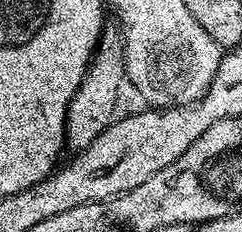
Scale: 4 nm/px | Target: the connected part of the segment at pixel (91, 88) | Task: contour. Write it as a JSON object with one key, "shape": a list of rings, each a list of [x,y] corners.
{"shape":[[[105,26],[100,43],[92,54],[90,65],[80,82],[79,89],[68,103],[68,116],[64,122],[64,141],[69,152],[85,151],[96,137],[117,118],[116,102],[120,99],[120,86],[125,86],[124,38],[115,26]]]}

